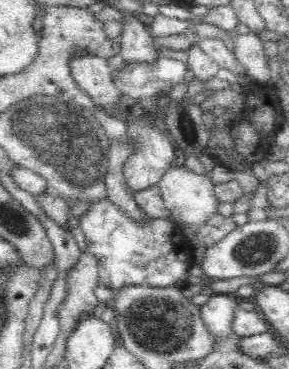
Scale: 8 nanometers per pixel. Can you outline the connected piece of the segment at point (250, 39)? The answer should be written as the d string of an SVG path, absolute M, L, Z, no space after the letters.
M250 32L237 35L233 38L235 45L234 55L243 66L247 79L268 80L268 67L266 67L266 55L264 55L264 45L260 36Z

